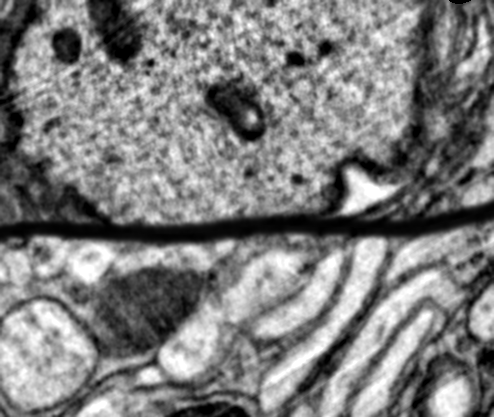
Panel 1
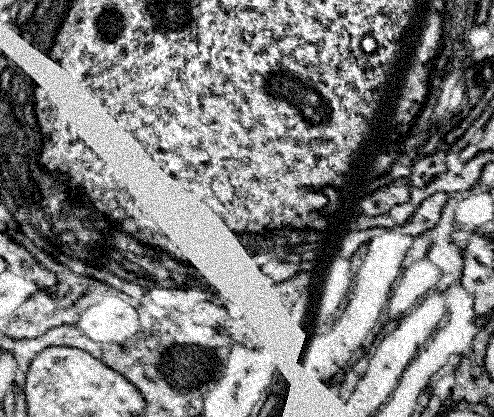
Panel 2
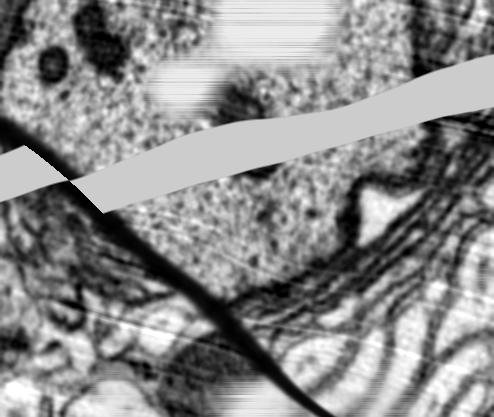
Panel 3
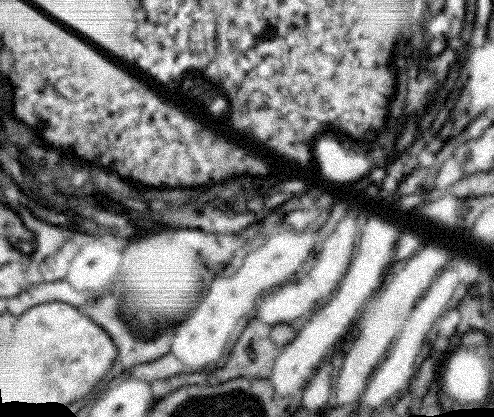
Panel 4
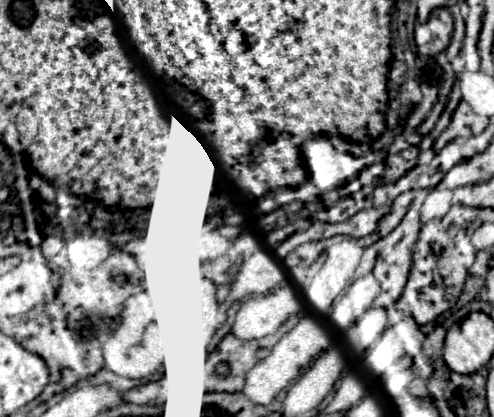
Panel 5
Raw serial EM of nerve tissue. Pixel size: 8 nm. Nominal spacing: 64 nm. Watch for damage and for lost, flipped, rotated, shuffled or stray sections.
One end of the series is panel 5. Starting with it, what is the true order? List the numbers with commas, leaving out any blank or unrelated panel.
5, 2, 4, 1, 3

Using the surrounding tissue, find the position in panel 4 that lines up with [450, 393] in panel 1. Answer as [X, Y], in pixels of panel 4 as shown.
[471, 363]

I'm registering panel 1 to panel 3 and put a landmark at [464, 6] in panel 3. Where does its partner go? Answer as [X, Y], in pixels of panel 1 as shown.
[467, 42]

